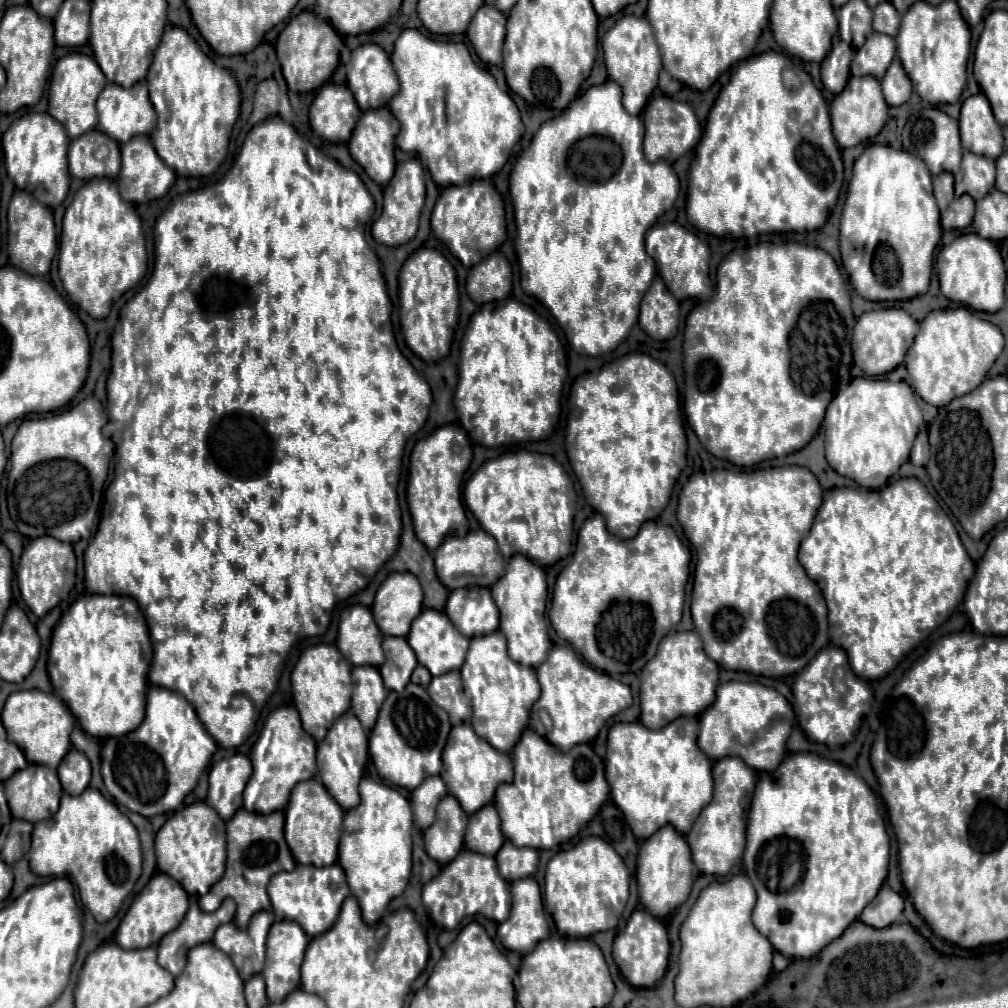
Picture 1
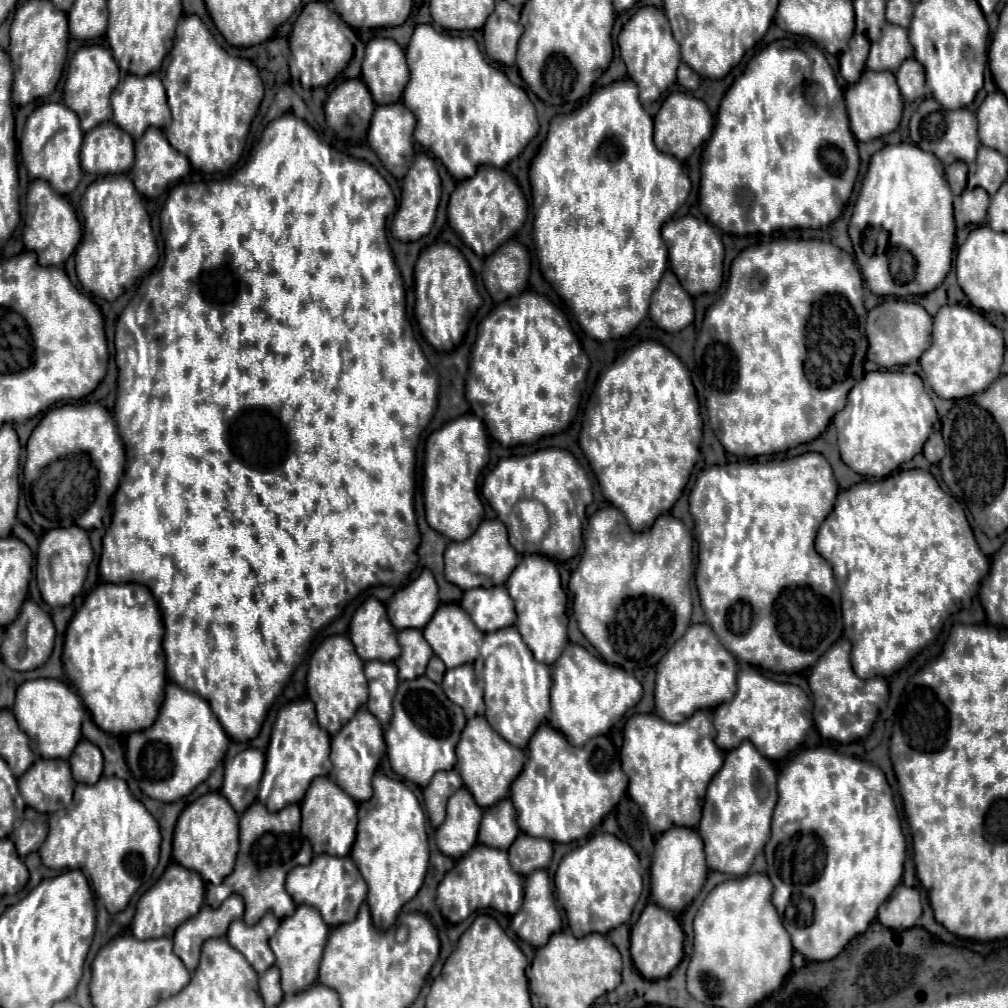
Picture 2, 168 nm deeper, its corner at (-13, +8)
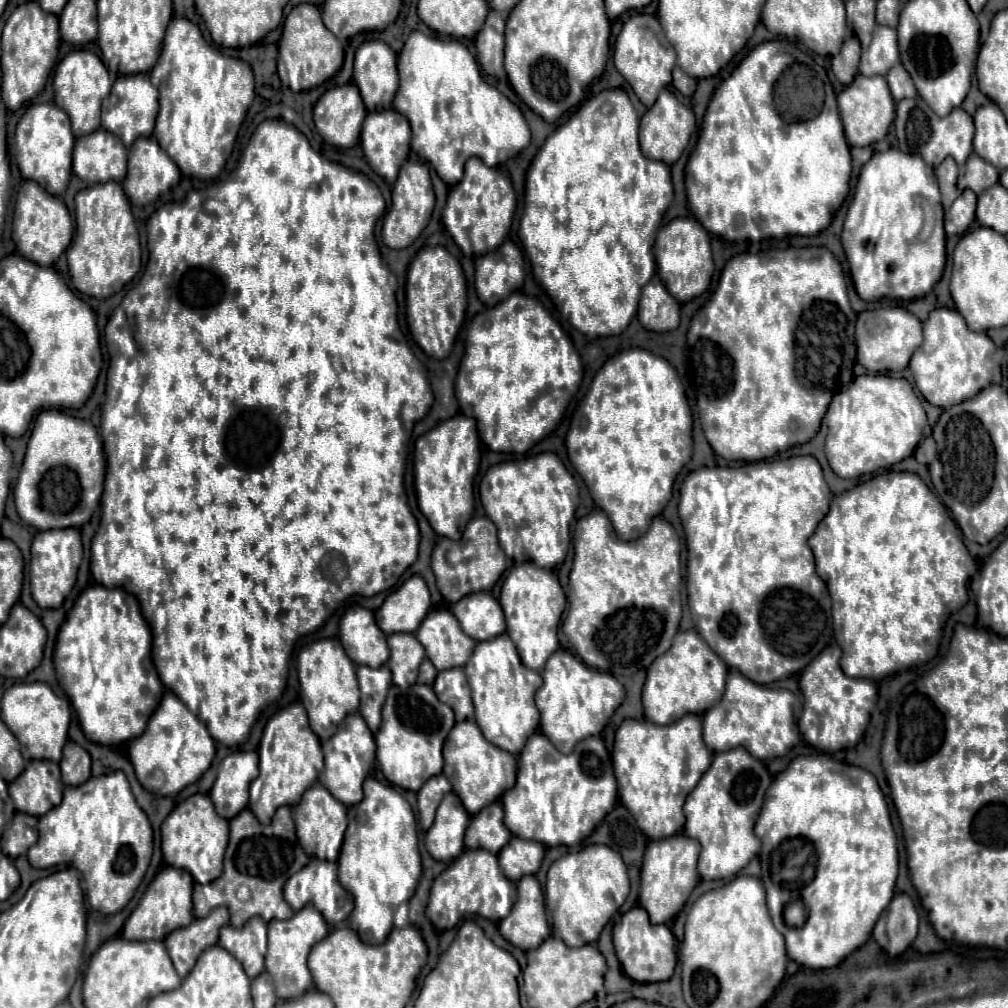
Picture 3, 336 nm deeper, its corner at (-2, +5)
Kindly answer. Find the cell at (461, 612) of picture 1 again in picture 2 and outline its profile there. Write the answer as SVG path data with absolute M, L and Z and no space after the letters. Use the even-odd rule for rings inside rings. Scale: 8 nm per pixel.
M506 586L466 590L460 606L482 632L496 632L514 624L514 602Z

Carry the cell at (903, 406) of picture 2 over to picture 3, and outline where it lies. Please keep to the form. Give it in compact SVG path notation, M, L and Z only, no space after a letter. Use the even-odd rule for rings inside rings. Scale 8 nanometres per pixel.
M867 374L855 377L845 391L833 397L825 425L829 429L825 443L829 467L839 477L851 479L911 457L923 437L927 415L907 379Z

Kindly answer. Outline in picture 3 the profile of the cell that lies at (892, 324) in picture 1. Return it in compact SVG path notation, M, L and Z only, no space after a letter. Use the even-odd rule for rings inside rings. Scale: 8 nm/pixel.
M881 307L873 311L863 311L857 317L855 327L855 345L857 345L857 361L873 371L903 371L913 355L913 351L923 343L921 321L907 311L905 307Z

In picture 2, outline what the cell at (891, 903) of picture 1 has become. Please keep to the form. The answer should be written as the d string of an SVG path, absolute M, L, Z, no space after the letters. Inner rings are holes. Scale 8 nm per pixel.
M900 884L878 910L878 922L890 930L908 930L922 916L920 892Z

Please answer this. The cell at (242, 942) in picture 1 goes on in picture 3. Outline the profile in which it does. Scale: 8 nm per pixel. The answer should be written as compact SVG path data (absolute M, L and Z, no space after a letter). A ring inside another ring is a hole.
M253 917L239 929L227 925L219 933L219 945L227 949L253 979L263 971L263 957L267 951L267 923L259 917Z

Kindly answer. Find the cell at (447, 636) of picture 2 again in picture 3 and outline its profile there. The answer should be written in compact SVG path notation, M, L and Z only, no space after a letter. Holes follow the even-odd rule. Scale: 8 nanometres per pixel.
M433 609L415 633L425 647L427 659L437 671L463 667L475 647L475 641L463 633L449 609Z

